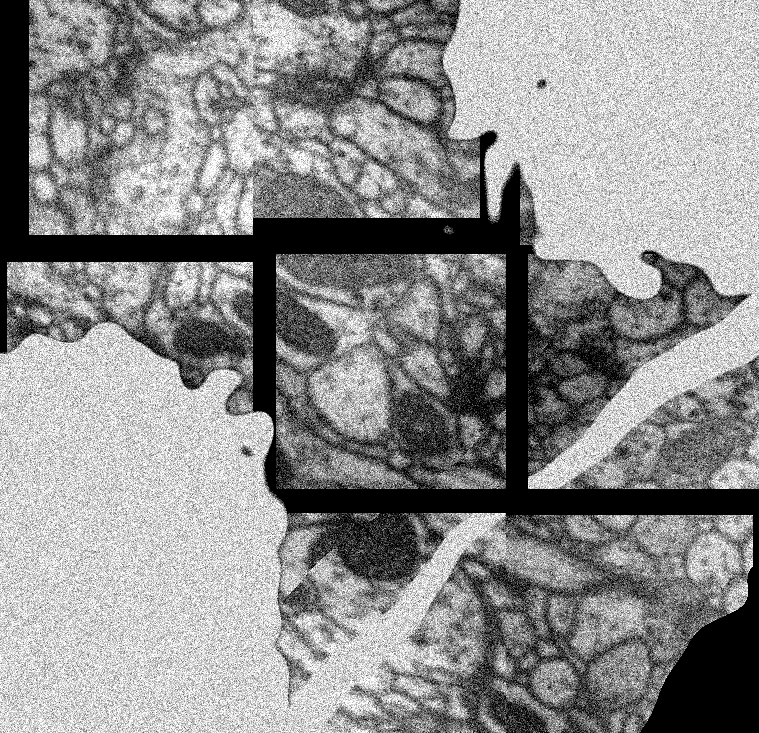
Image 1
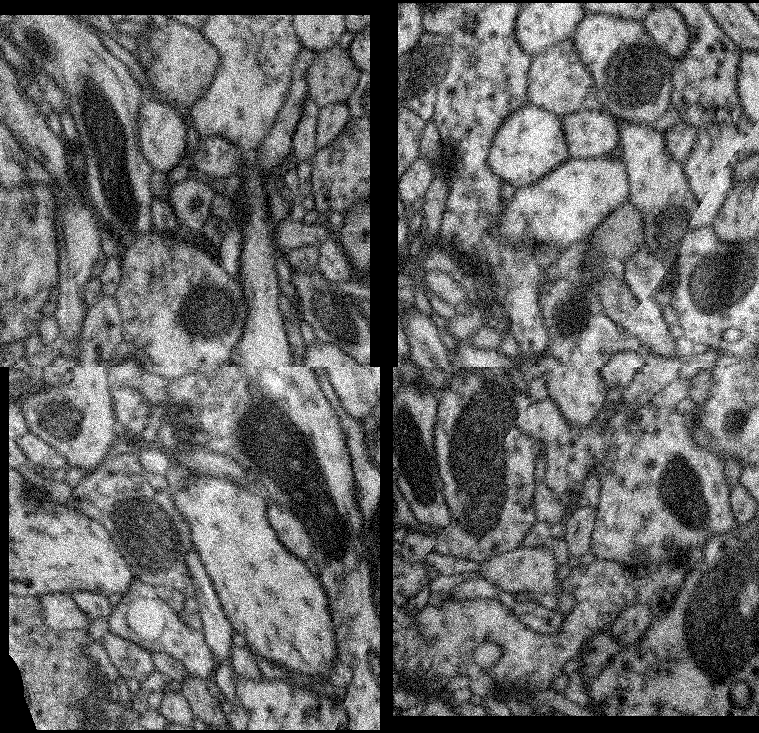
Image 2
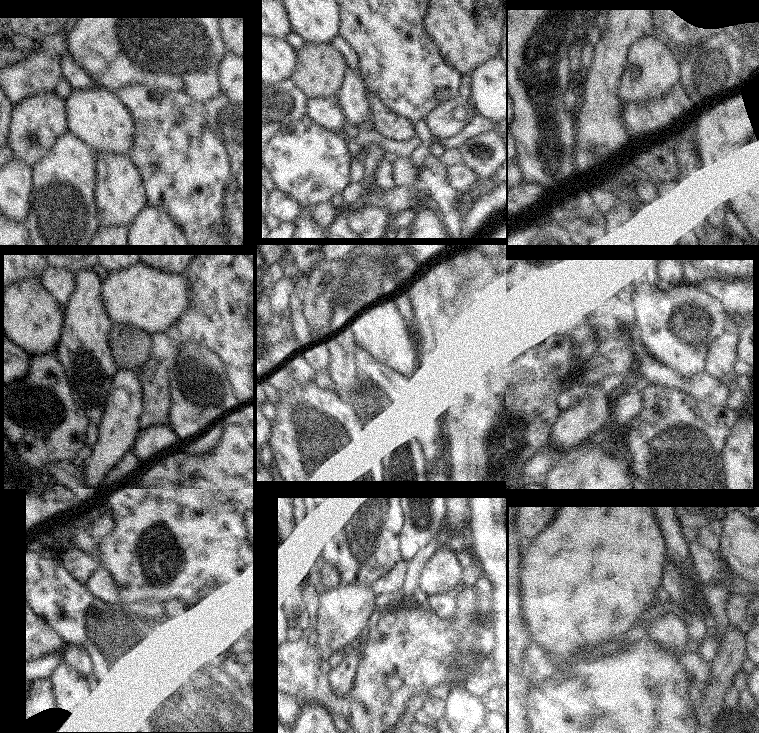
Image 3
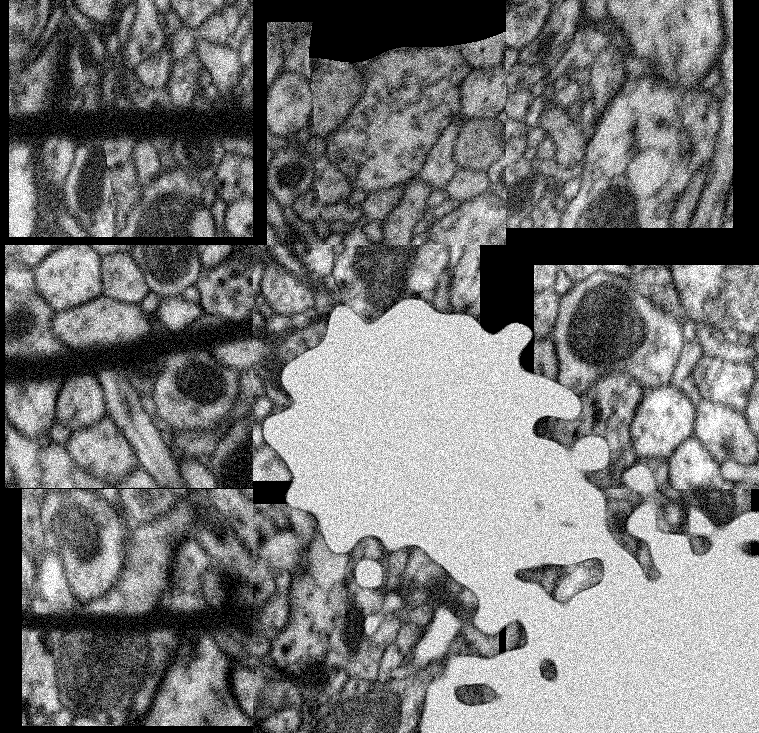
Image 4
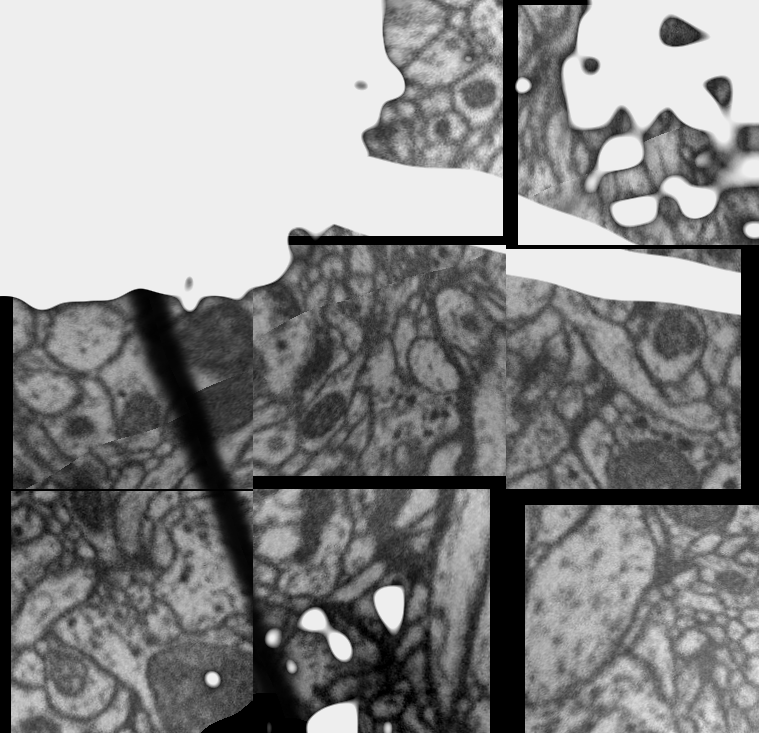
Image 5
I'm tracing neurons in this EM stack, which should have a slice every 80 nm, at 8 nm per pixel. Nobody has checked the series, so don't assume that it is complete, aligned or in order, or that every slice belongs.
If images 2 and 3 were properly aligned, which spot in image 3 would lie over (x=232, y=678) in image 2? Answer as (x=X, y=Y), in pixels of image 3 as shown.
(x=685, y=624)

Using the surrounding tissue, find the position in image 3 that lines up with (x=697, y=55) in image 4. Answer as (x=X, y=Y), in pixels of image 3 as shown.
(x=554, y=645)

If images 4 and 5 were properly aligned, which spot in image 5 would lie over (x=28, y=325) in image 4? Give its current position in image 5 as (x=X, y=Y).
(x=195, y=343)

